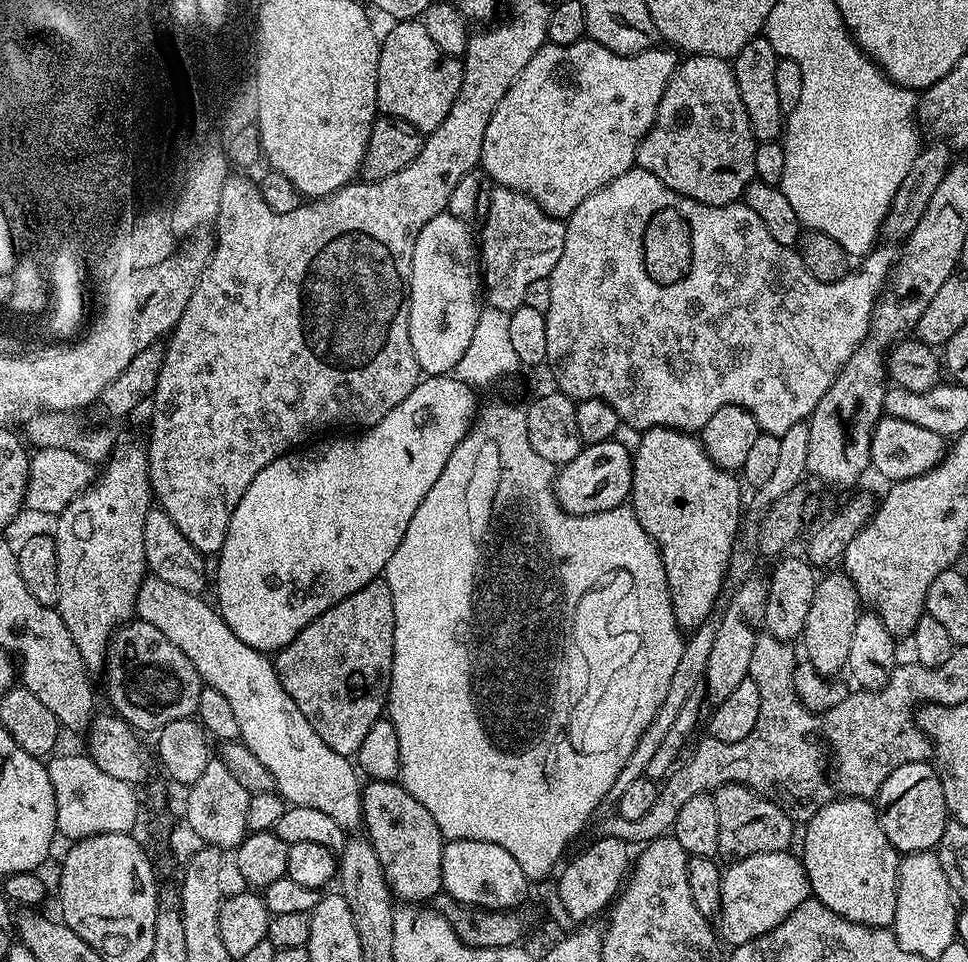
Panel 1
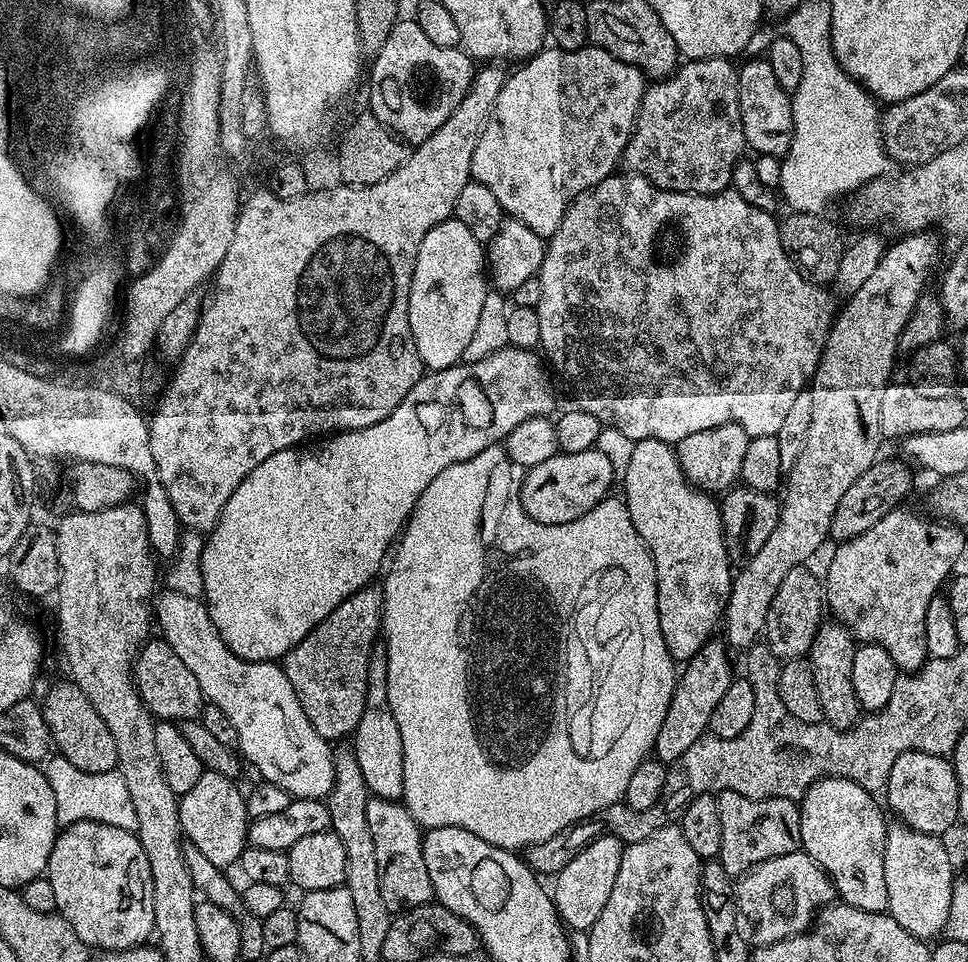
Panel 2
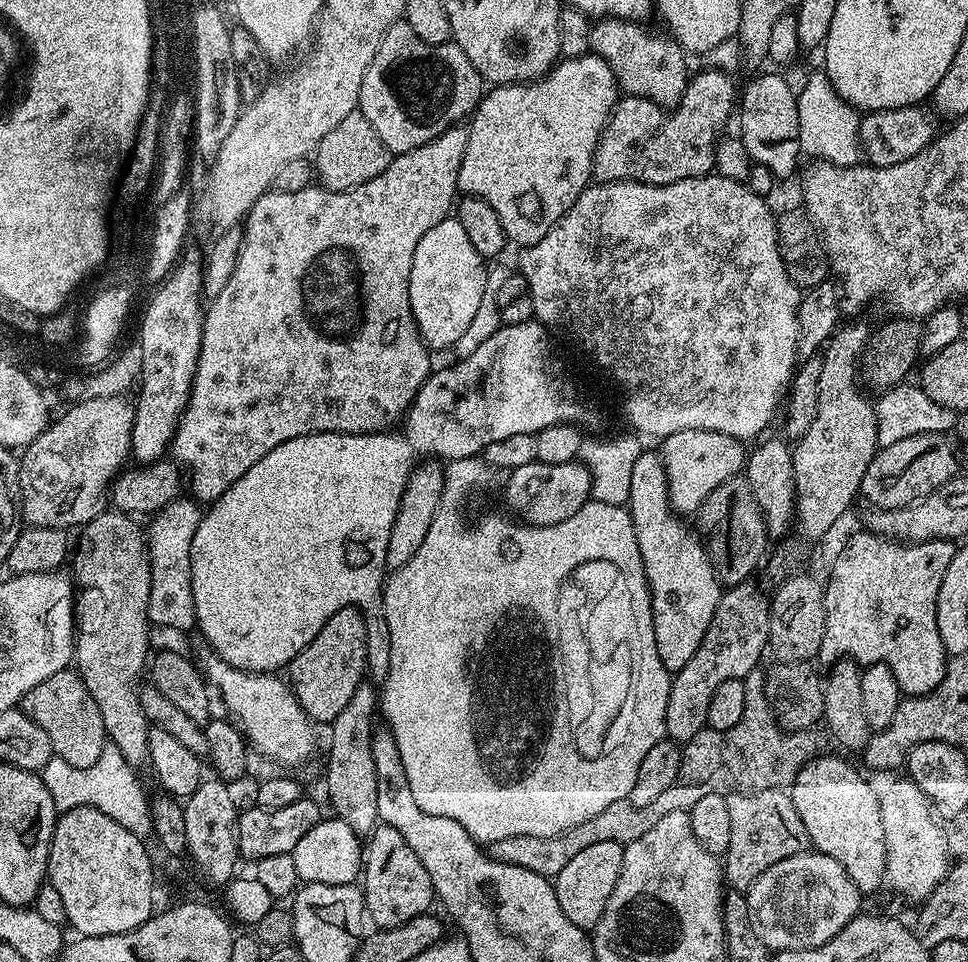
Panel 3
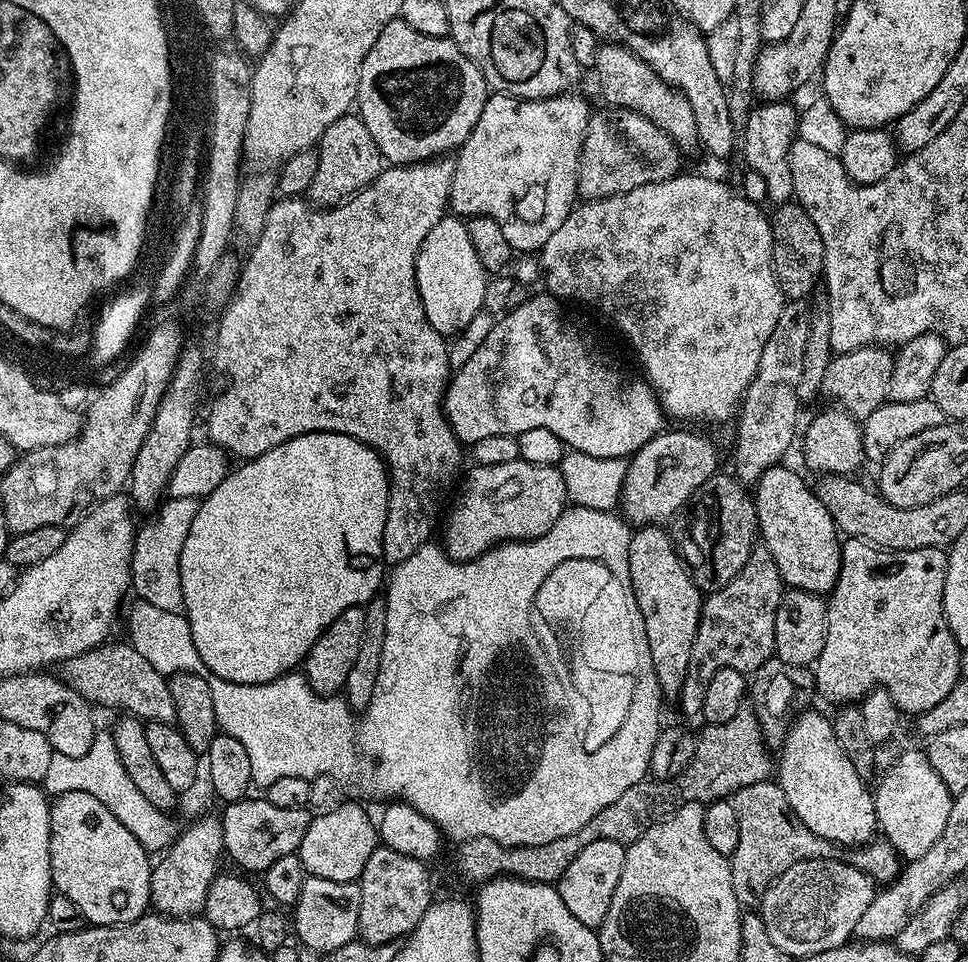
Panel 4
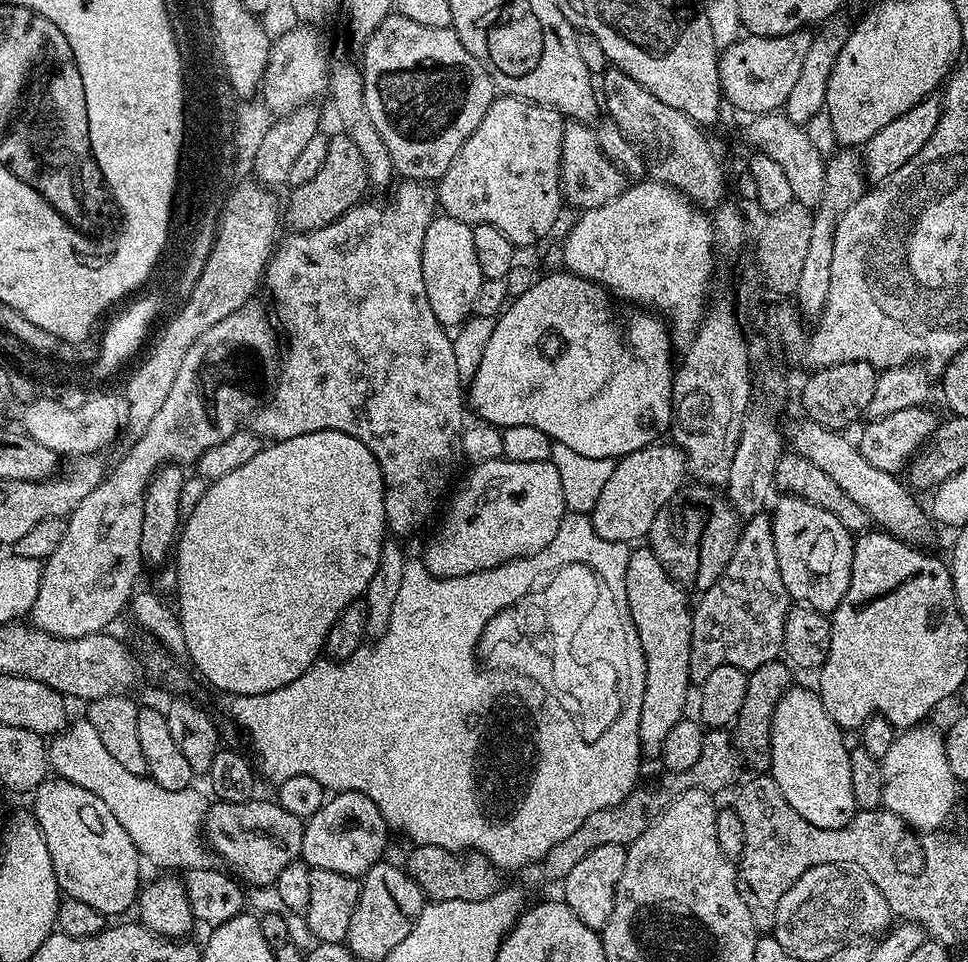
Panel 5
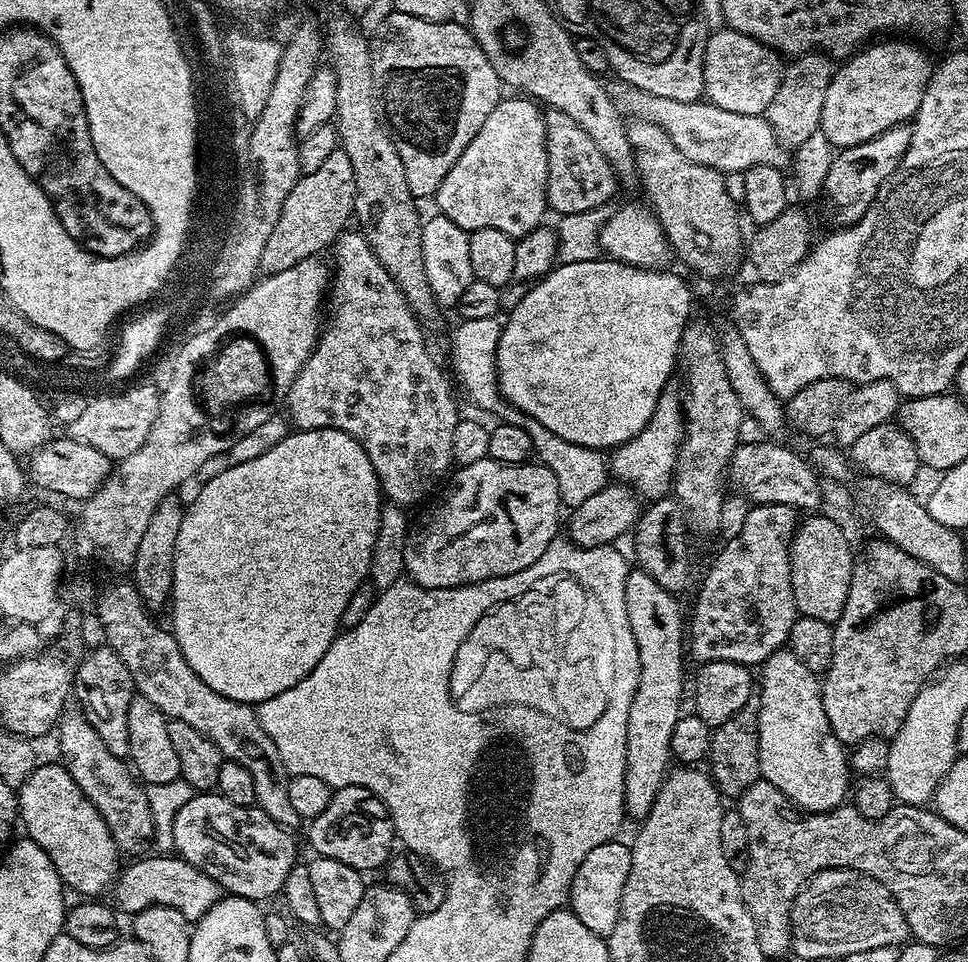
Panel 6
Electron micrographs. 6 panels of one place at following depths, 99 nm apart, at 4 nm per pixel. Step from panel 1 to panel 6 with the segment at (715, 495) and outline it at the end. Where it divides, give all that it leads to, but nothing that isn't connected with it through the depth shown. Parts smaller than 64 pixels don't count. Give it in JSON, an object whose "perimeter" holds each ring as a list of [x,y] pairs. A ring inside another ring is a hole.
{"perimeter":[[[639,570],[629,571],[626,578],[626,611],[630,627],[640,651],[640,673],[638,690],[634,690],[634,702],[630,702],[630,719],[626,726],[626,782],[624,783],[624,810],[636,822],[643,822],[650,814],[658,798],[658,790],[670,771],[672,751],[670,737],[674,726],[678,726],[684,704],[684,656],[686,660],[686,612],[680,609],[675,595],[667,592],[650,574]]]}

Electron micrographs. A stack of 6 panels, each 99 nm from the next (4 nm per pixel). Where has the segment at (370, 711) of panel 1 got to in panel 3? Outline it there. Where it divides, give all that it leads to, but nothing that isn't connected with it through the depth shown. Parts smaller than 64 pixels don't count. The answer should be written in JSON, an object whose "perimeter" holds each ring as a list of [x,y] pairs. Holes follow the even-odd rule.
{"perimeter":[[[353,606],[338,610],[338,614],[334,614],[334,618],[314,634],[314,642],[293,658],[286,669],[286,676],[308,719],[317,725],[328,726],[350,703],[354,690],[365,683],[367,666],[364,613]]]}

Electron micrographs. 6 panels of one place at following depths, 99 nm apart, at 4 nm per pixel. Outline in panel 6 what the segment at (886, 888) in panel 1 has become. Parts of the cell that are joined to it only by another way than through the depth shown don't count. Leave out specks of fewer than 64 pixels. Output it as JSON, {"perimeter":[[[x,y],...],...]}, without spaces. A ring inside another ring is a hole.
{"perimeter":[[[790,650],[770,654],[758,672],[758,742],[760,743],[760,774],[777,788],[787,800],[806,812],[832,812],[845,803],[850,792],[850,760],[845,745],[830,730],[822,702],[822,684],[817,673],[806,670]]]}

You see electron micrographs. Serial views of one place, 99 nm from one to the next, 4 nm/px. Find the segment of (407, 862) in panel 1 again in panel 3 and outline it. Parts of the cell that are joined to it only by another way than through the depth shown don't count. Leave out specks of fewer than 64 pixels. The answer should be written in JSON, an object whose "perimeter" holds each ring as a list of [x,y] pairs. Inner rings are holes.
{"perimeter":[[[377,823],[370,833],[370,841],[366,848],[366,859],[362,869],[362,891],[364,894],[364,910],[369,921],[372,920],[377,929],[402,926],[402,922],[410,922],[410,918],[421,916],[434,904],[434,893],[430,874],[426,874],[426,866],[418,862],[418,854],[406,846],[406,838],[394,826]]]}

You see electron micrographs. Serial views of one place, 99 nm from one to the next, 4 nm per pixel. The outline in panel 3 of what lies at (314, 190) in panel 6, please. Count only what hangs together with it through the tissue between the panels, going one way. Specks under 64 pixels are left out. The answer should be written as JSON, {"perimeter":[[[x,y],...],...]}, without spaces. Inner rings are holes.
{"perimeter":[[[357,110],[347,114],[317,145],[314,151],[314,172],[323,187],[332,192],[348,192],[370,182],[370,178],[378,178],[392,157],[393,153],[388,151],[382,138],[378,138],[378,130],[374,130],[374,126],[370,126],[370,122],[366,122],[363,114]]]}

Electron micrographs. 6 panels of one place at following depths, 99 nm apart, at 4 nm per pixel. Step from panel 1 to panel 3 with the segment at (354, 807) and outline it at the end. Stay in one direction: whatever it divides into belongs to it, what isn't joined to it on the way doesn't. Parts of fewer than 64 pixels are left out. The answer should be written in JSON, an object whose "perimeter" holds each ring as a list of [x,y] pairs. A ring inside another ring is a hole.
{"perimeter":[[[204,650],[198,659],[199,667],[202,669],[204,679],[209,685],[224,699],[224,704],[228,707],[227,715],[242,729],[249,745],[253,749],[256,748],[261,757],[267,758],[269,761],[280,764],[304,764],[312,756],[312,747],[316,744],[316,736],[312,733],[314,729],[313,721],[302,710],[302,706],[298,702],[298,698],[292,693],[292,685],[287,679],[281,678],[279,675],[270,672],[247,672],[246,670],[238,670],[234,666],[230,666],[225,662],[217,652]]]}

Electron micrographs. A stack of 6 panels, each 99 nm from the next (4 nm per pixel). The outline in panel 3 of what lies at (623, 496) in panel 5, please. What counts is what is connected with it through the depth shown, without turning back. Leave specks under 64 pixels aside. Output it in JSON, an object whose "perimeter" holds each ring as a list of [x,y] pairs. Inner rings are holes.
{"perimeter":[[[678,430],[678,434],[670,434],[663,437],[661,448],[658,448],[659,455],[664,461],[664,469],[668,475],[668,501],[672,503],[672,509],[678,514],[694,514],[702,506],[702,502],[706,502],[706,498],[710,498],[710,494],[714,490],[718,490],[718,486],[722,486],[722,482],[727,480],[737,479],[745,471],[746,468],[746,448],[745,445],[738,438],[734,438],[730,434],[718,434],[714,430]]]}

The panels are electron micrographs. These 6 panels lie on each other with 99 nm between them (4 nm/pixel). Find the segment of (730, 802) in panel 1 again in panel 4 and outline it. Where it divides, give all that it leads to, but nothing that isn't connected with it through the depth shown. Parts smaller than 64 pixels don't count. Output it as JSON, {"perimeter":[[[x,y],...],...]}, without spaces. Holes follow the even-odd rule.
{"perimeter":[[[771,779],[759,780],[742,790],[738,790],[731,797],[732,804],[738,814],[738,850],[730,857],[732,865],[732,881],[734,882],[734,894],[740,899],[741,905],[759,905],[764,891],[772,885],[790,866],[794,866],[803,860],[830,860],[837,855],[837,845],[832,844],[826,838],[814,834],[814,830],[806,827],[790,810],[790,802],[786,802],[786,794],[782,794],[779,783]]]}

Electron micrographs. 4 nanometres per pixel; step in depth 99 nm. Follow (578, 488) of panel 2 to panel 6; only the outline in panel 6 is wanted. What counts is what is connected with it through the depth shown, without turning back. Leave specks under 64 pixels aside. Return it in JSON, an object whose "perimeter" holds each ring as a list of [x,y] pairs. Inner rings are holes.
{"perimeter":[[[487,459],[457,467],[455,472],[451,477],[452,489],[445,494],[444,501],[429,514],[421,528],[409,531],[404,555],[407,579],[427,588],[457,588],[534,566],[546,546],[557,539],[556,531],[562,528],[558,483],[551,470],[539,462],[503,464]]]}

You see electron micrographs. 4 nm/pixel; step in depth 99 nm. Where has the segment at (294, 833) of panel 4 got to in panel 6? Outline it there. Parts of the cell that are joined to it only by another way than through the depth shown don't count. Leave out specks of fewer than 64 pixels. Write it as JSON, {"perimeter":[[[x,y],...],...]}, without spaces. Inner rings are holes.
{"perimeter":[[[212,790],[192,794],[172,820],[175,855],[190,862],[190,866],[198,866],[202,874],[210,874],[227,895],[257,902],[283,893],[286,874],[298,863],[292,836],[289,829],[274,822],[259,806],[234,806],[234,802],[226,802]]]}

